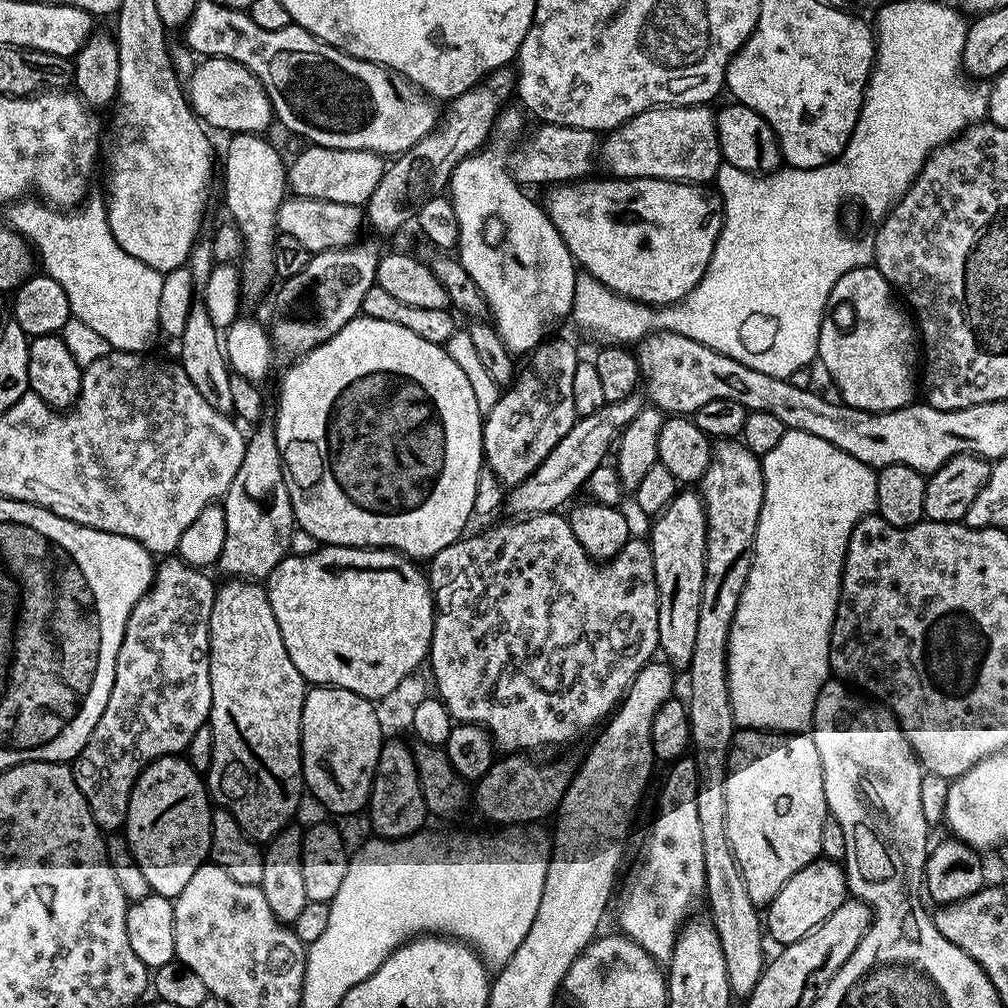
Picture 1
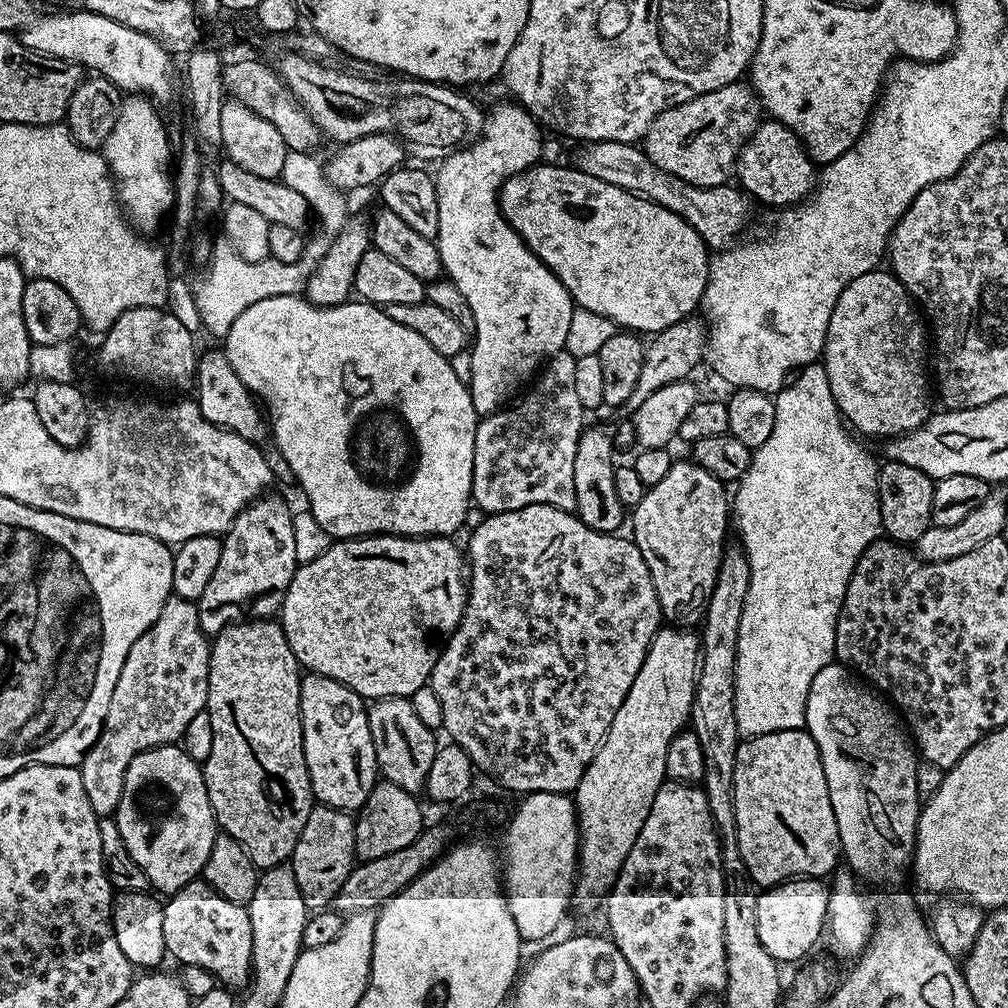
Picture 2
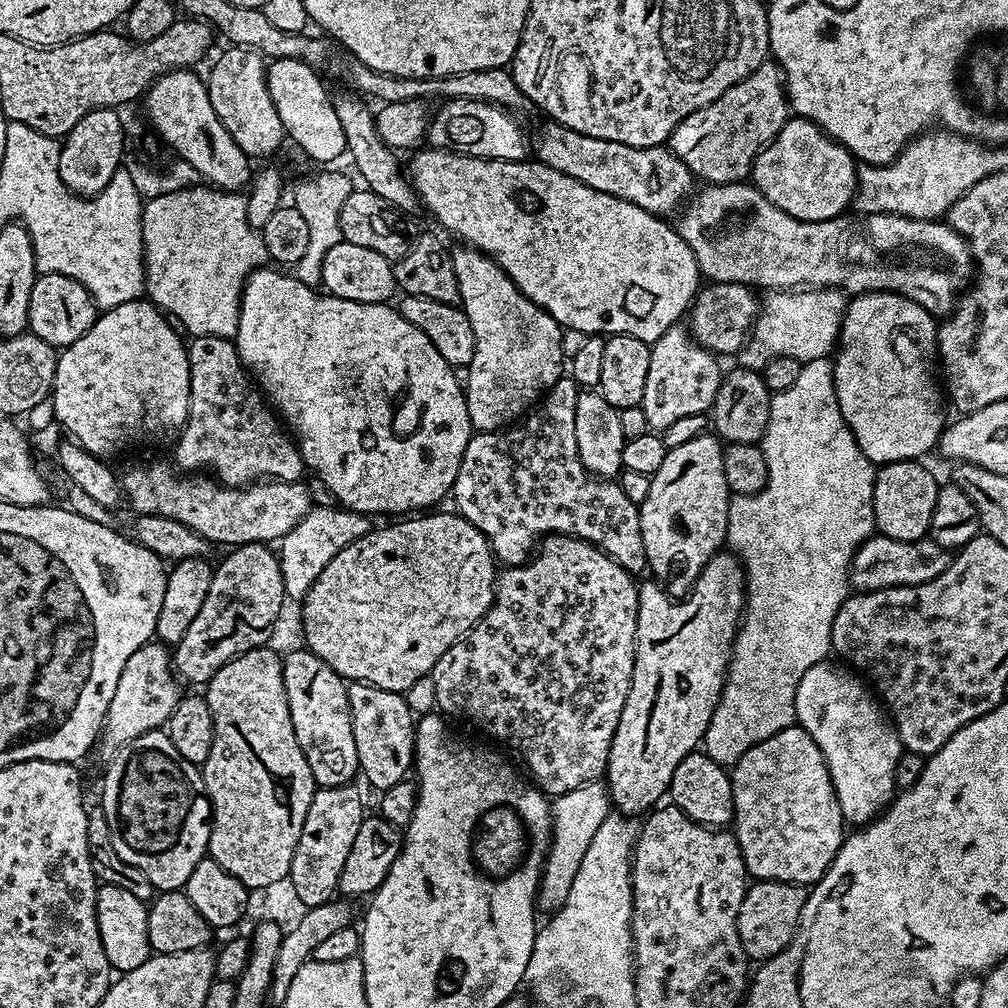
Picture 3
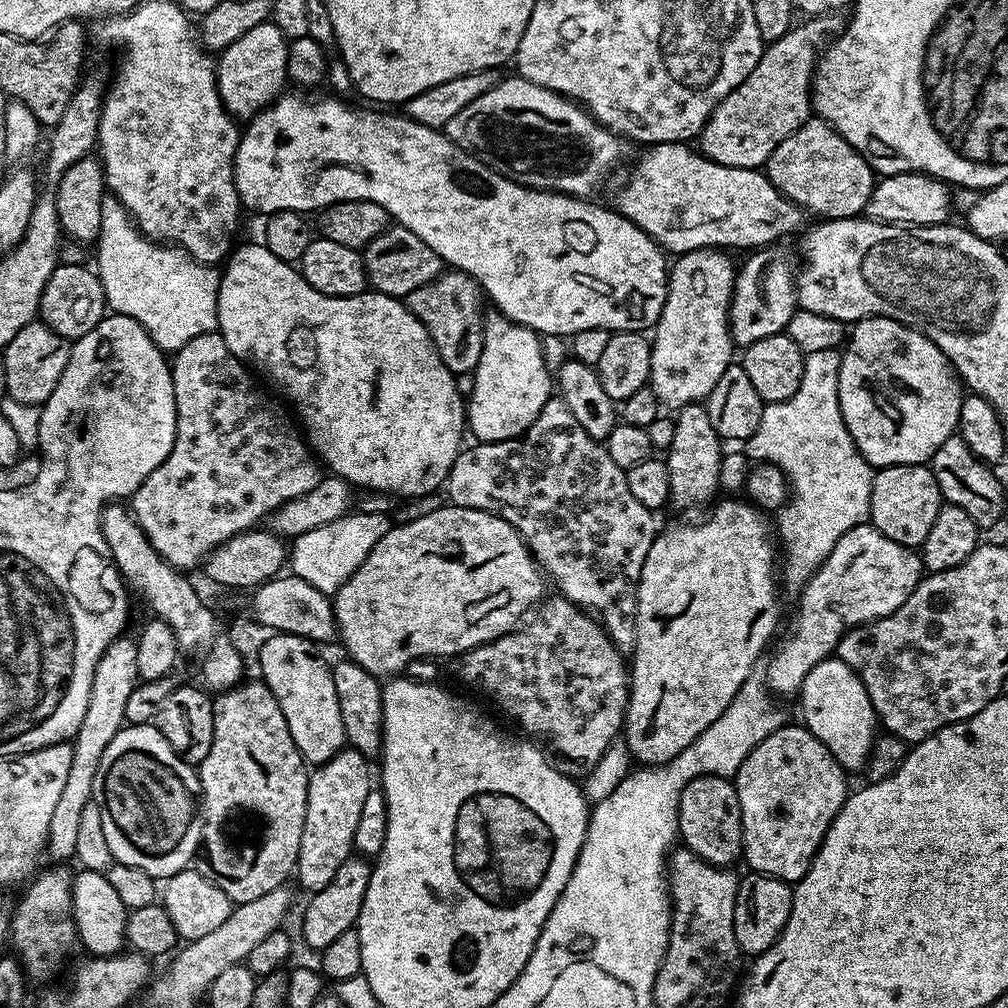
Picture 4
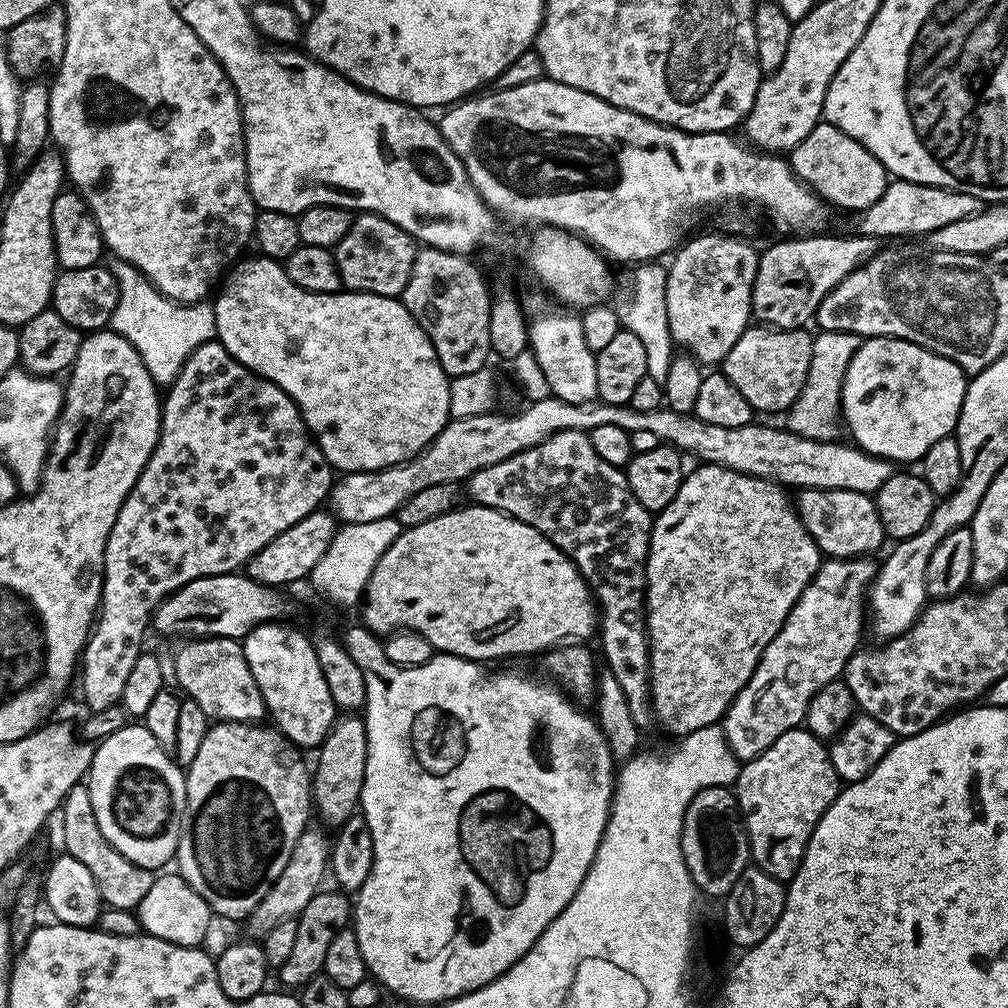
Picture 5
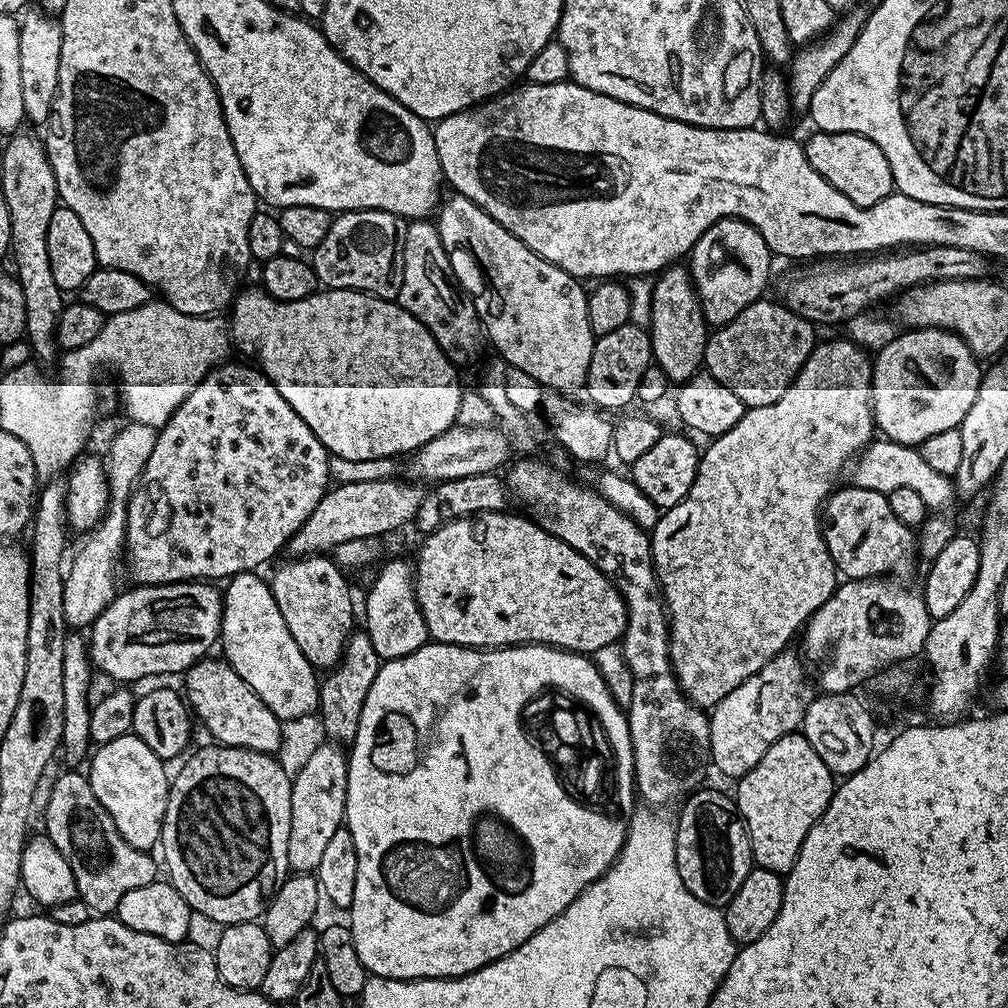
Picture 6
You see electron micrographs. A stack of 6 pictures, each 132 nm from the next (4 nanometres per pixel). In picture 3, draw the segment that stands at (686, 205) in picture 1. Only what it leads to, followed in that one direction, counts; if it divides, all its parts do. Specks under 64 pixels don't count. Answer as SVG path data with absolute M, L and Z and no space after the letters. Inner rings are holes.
M425 147L417 151L412 160L412 172L410 171L410 183L416 190L421 205L432 211L432 216L448 232L461 236L465 245L487 252L492 260L516 283L528 298L540 308L556 319L560 327L573 328L585 334L607 334L608 336L633 336L650 346L656 343L666 330L677 327L680 315L691 309L698 289L702 284L700 267L692 248L676 232L675 227L667 219L654 213L642 210L642 206L634 206L634 202L626 202L622 198L614 198L614 194L606 194L602 190L594 190L578 178L570 178L550 166L533 162L531 159L523 160L484 160L481 156L469 156L459 152L445 152L442 148Z

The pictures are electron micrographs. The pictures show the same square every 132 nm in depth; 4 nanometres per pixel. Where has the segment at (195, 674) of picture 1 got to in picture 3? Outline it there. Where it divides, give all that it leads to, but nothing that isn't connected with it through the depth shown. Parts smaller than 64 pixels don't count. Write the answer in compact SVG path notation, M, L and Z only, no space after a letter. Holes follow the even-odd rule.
M149 642L134 650L122 670L122 678L118 678L118 690L114 690L114 698L104 716L102 744L104 740L105 753L115 752L142 734L163 729L181 695L182 684L174 671L173 657L165 645Z

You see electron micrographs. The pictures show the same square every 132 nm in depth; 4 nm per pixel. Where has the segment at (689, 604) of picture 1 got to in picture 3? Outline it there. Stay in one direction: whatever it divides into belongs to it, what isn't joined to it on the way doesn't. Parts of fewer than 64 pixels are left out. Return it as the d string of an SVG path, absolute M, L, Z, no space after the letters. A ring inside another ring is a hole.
M705 434L668 449L662 466L652 475L650 494L639 504L642 544L648 568L665 592L683 598L712 557L728 539L730 493L724 469L725 445L715 435Z

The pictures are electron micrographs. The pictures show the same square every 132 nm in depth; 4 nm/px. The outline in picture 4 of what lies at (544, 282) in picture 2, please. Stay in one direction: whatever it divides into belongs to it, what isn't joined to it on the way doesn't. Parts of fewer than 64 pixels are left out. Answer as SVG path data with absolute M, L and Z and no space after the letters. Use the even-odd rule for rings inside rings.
M492 310L484 317L484 341L482 354L476 367L476 381L471 395L466 400L466 428L469 433L476 435L477 441L486 444L497 444L500 440L515 440L523 436L524 431L538 418L542 406L554 396L554 376L548 371L542 346L541 337L532 328L522 326L501 312Z

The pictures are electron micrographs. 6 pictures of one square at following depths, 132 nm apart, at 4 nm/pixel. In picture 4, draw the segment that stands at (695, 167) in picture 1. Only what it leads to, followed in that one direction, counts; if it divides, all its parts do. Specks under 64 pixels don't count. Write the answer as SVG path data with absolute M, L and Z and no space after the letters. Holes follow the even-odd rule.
M836 14L813 16L805 19L805 24L797 23L789 28L782 38L771 41L760 55L758 66L754 66L751 74L733 92L722 98L720 105L712 111L712 117L704 123L698 137L699 151L722 166L763 169L778 145L790 138L790 134L794 134L794 130L801 128L813 115L812 73L816 71L818 53L841 31L840 18Z

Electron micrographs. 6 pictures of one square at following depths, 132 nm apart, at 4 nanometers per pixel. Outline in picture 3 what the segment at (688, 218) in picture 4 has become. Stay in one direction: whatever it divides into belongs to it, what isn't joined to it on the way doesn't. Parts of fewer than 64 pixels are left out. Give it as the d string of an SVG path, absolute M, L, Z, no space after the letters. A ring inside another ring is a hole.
M545 119L543 123L537 126L536 137L531 137L531 155L539 163L570 178L578 178L578 182L594 190L614 194L614 198L634 202L634 206L642 206L642 210L659 216L669 215L668 212L672 211L675 213L685 197L693 191L692 172L672 153L671 147L626 146L622 142L606 142L606 138L578 134L578 130L570 130L556 120Z

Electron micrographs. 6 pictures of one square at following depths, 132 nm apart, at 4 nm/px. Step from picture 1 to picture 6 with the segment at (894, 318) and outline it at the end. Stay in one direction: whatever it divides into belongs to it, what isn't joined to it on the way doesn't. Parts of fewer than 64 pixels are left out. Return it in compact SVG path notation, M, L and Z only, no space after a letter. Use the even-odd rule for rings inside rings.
M914 328L901 331L894 338L894 342L890 342L890 346L886 346L880 352L875 353L874 356L874 363L872 365L872 419L875 427L879 431L881 428L884 431L881 433L887 439L909 446L924 444L926 438L931 438L933 434L939 434L941 430L959 428L962 418L966 418L966 410L970 410L970 406L974 406L974 398L978 398L982 372L981 369L976 369L976 364L978 364L977 357L973 356L972 351L966 346L966 342L962 342L962 338L958 338L953 332L948 332L944 328Z

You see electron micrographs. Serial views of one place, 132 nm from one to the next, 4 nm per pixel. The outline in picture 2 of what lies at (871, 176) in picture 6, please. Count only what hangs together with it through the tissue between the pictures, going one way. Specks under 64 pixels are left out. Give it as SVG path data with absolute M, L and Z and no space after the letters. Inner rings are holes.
M765 119L752 131L752 136L744 143L740 156L736 160L735 179L739 187L753 201L773 204L776 210L808 199L818 184L818 168L808 149L799 138L782 123L781 120Z

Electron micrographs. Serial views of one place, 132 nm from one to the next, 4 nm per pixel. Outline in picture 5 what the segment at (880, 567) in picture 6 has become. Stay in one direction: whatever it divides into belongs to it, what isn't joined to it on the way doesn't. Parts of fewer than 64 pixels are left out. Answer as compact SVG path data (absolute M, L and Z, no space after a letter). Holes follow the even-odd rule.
M801 488L795 493L794 507L796 515L799 516L802 526L806 526L806 530L810 534L810 538L814 538L814 542L819 546L821 553L825 557L833 560L846 560L849 558L859 557L861 554L872 554L872 551L879 546L880 543L885 543L884 527L882 526L882 518L878 518L878 510L876 509L875 499L867 492L855 492L854 490L822 490L821 488Z

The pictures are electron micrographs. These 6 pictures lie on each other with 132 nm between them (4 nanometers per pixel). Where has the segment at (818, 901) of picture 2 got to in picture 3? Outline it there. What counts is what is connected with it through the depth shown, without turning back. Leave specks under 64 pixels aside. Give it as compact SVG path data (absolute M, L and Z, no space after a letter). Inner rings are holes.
M761 880L753 883L742 898L742 906L738 910L738 934L744 947L744 953L748 955L749 961L763 962L774 958L790 941L795 940L796 930L800 926L800 916L804 913L804 902L806 892L799 884L783 884L777 880Z

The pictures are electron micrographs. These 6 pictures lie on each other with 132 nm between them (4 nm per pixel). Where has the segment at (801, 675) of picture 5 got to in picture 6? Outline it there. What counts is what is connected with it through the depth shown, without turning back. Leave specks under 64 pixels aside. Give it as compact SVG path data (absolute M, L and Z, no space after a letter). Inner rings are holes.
M792 650L780 652L758 674L746 678L738 690L730 690L722 702L710 712L710 750L712 764L724 776L739 778L746 775L758 762L762 754L786 734L797 731L804 723L810 693L800 684L802 660Z

